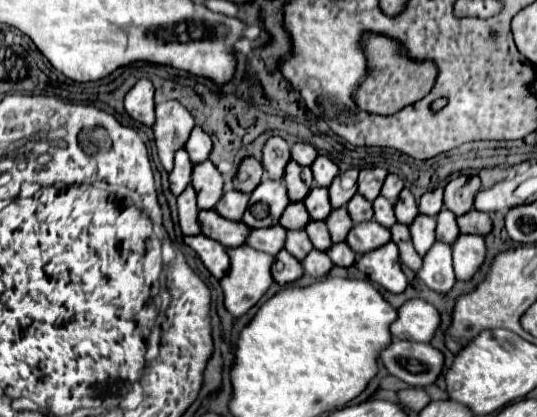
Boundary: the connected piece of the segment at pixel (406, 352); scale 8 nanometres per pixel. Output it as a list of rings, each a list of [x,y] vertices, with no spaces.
[[[392,341],[380,351],[380,363],[390,375],[402,379],[412,387],[432,385],[442,371],[444,357],[428,343]]]

